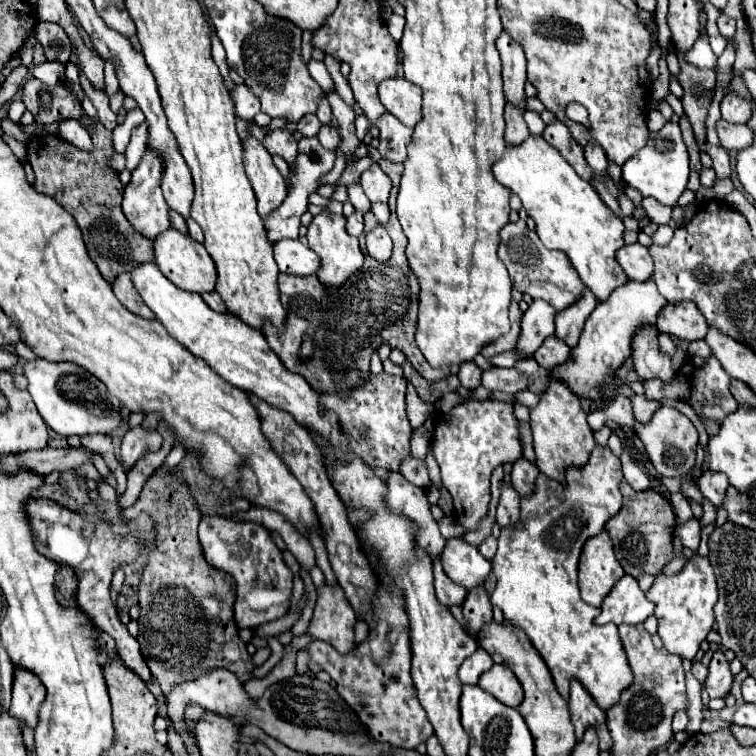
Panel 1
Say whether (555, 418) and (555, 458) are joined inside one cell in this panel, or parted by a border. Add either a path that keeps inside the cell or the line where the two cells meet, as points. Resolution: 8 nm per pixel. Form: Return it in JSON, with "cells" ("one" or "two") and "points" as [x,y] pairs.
{"cells":"one","points":[[561,431]]}

